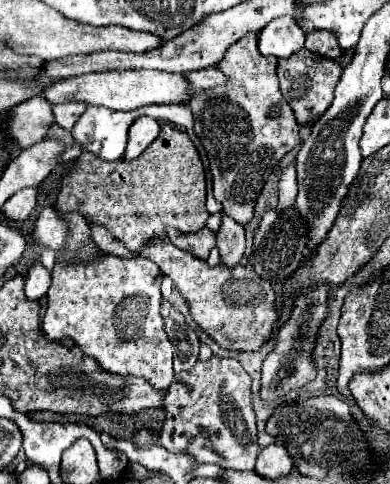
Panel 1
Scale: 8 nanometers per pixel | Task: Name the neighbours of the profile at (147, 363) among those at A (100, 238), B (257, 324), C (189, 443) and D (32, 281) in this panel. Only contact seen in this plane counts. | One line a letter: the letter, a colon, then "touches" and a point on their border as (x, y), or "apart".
A: touches (118, 255)
B: touches (151, 261)
C: touches (171, 382)
D: touches (50, 283)

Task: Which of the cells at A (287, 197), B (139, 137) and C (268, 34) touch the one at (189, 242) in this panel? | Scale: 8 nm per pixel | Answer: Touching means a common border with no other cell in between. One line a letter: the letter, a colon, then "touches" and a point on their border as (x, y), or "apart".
A: apart
B: apart
C: apart

